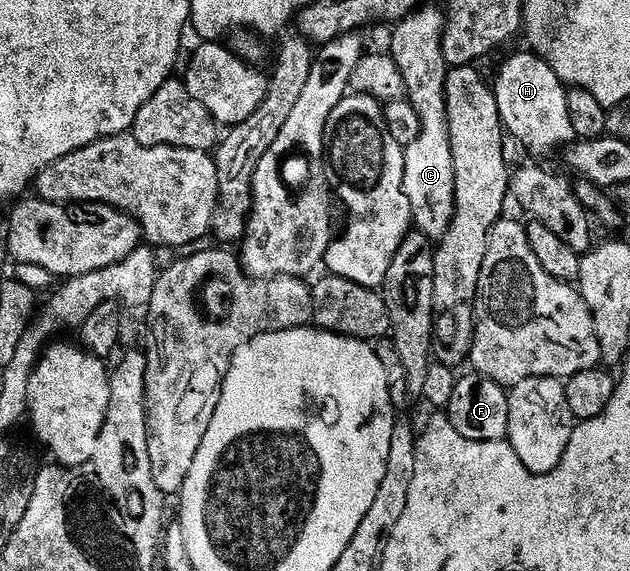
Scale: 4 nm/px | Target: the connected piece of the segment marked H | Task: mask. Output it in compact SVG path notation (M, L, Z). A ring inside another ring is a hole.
M524 53L511 55L502 64L497 79L491 82L504 133L510 139L518 138L527 149L537 154L545 154L548 150L560 151L577 138L568 108L569 90L559 76L555 76L551 64L537 54Z

